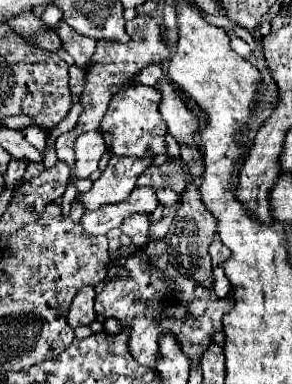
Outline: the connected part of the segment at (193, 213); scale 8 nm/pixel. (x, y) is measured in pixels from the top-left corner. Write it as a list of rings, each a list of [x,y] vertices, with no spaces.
[[[189,181],[187,187],[181,193],[181,205],[177,207],[177,213],[173,217],[173,225],[165,235],[167,253],[171,255],[171,263],[179,273],[189,275],[189,279],[195,279],[195,283],[201,283],[203,287],[211,287],[211,257],[207,253],[213,237],[217,235],[217,221],[207,211],[207,207],[201,201],[199,187],[195,181]]]

